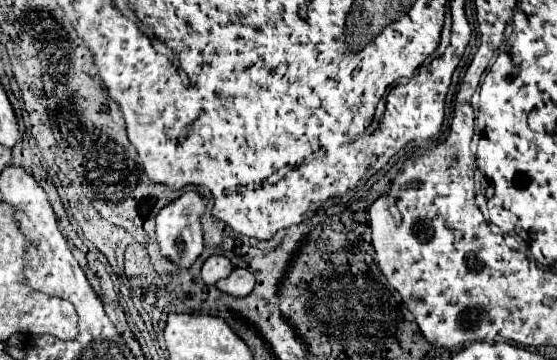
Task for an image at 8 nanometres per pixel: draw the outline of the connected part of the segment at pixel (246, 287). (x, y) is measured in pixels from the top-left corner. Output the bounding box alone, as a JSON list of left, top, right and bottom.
[217,267,255,297]

